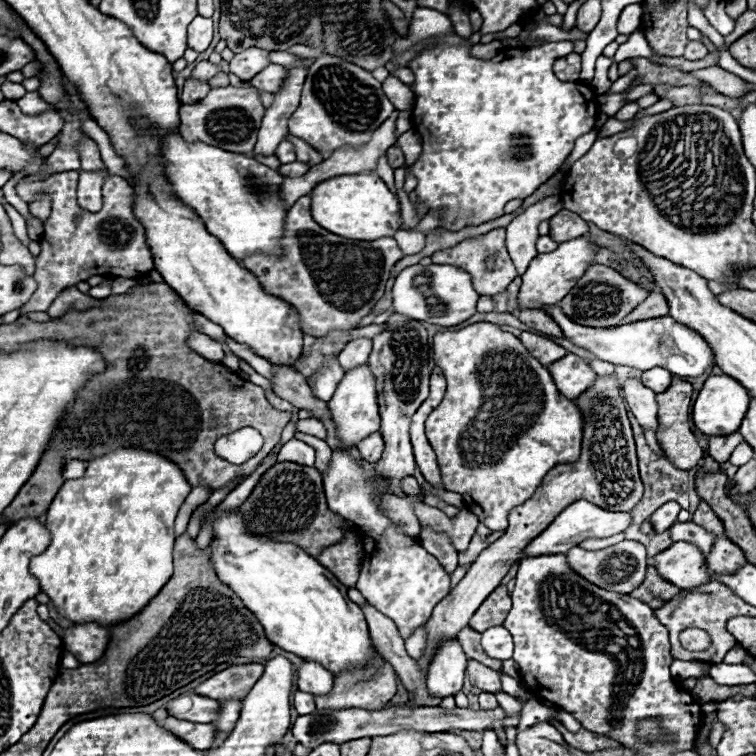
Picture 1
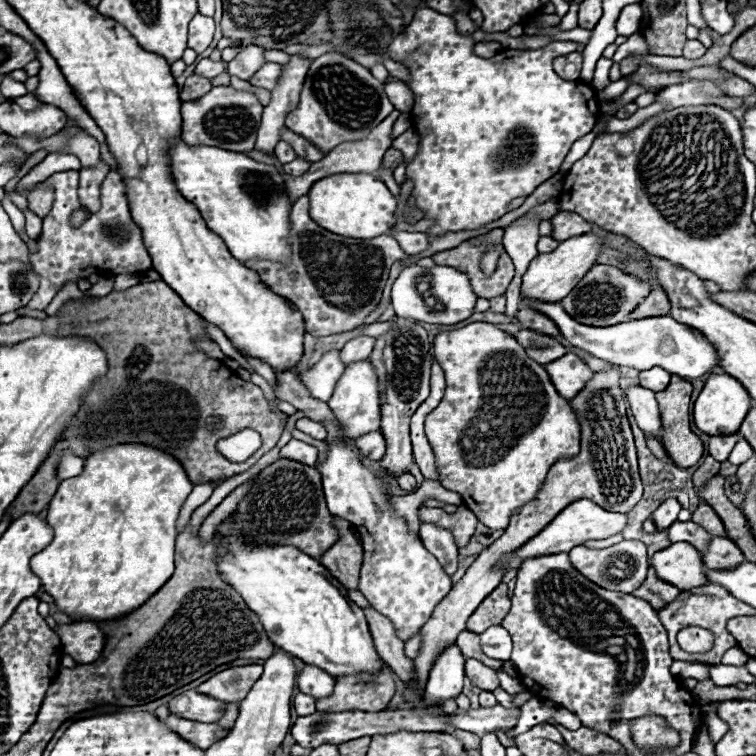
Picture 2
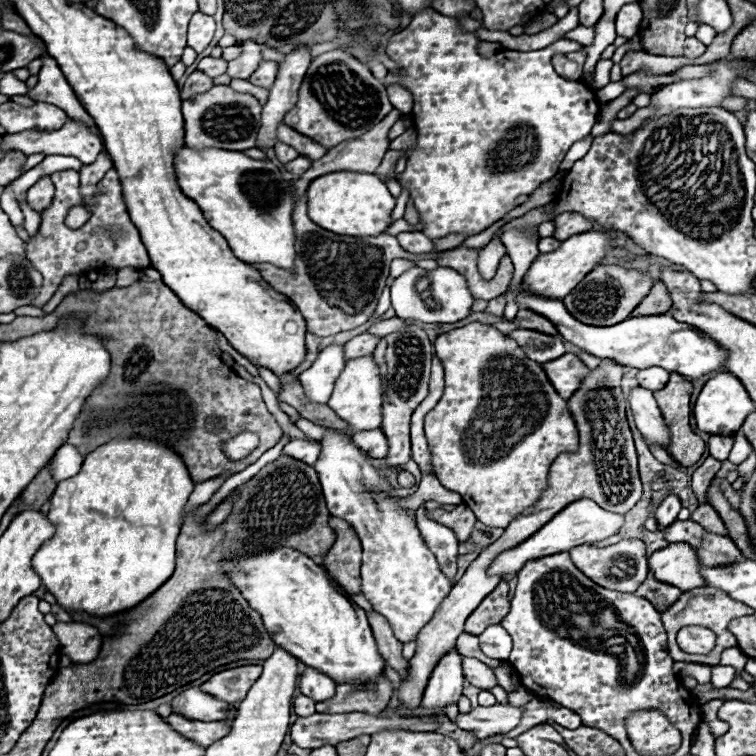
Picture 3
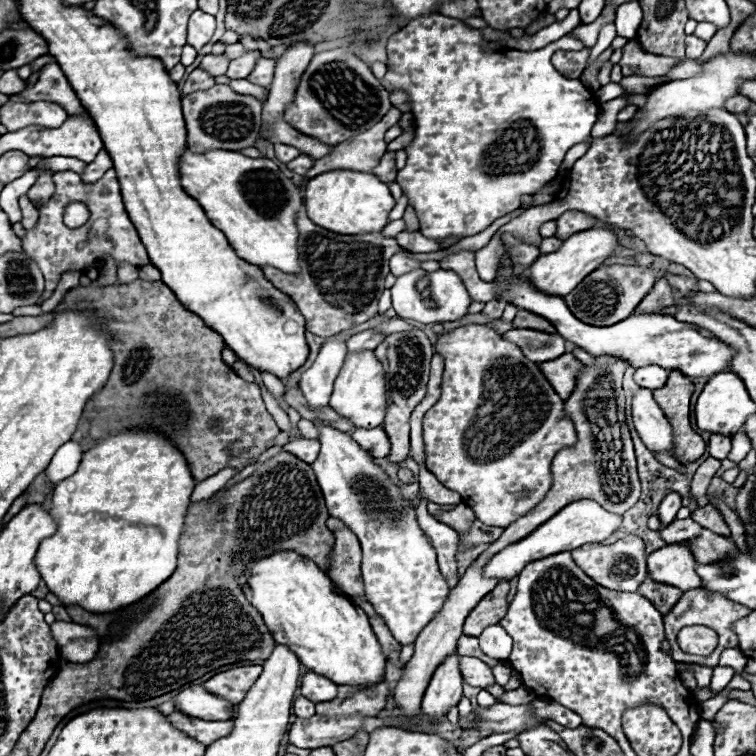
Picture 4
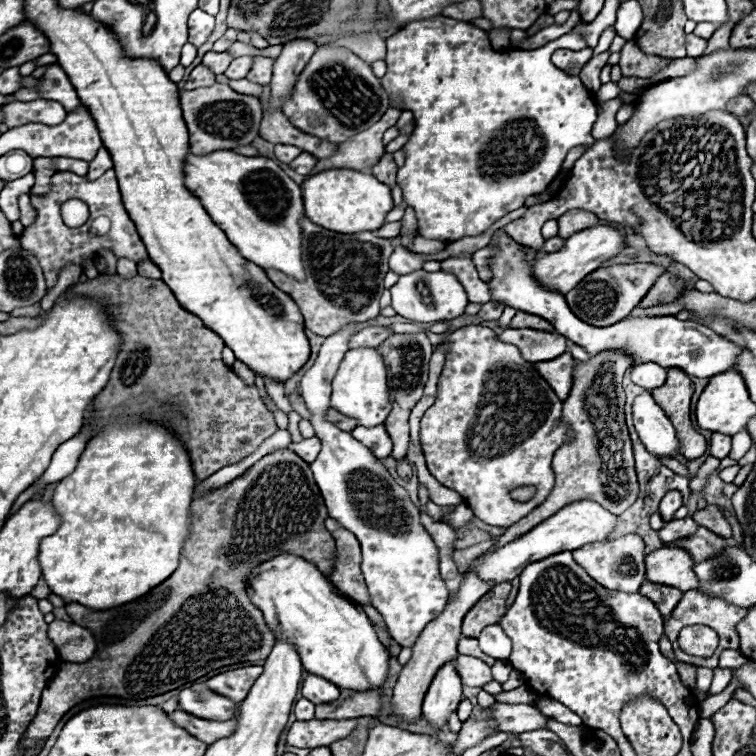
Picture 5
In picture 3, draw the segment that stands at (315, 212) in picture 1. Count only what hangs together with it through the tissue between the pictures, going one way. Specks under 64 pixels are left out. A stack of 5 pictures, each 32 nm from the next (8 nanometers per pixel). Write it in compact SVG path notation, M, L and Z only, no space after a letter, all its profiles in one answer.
M332 172L310 182L306 190L308 216L312 222L328 228L330 232L340 232L344 236L376 236L384 232L390 224L390 212L396 206L394 196L388 192L386 184L376 174L360 172Z

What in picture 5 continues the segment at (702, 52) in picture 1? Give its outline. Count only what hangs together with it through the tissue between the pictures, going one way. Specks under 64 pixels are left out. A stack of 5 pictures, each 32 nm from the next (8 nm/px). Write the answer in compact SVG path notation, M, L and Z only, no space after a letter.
M688 34L688 36L686 36L688 56L690 56L690 58L698 58L698 56L706 50L706 44L708 44L708 40L704 40L704 38L696 36L696 34Z

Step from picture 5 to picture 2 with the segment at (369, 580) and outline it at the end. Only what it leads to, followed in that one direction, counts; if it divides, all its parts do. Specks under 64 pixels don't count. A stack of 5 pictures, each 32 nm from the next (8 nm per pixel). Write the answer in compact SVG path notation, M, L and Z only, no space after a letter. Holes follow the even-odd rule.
M328 350L308 372L302 374L302 384L308 388L312 398L328 402L344 368L346 366L340 360L340 350ZM337 438L332 442L324 440L324 442L328 446L328 452L326 452L326 458L322 460L322 464L316 468L322 474L322 488L324 488L324 496L328 502L328 510L334 516L344 518L350 524L354 524L354 528L360 534L362 546L364 546L364 562L362 562L362 572L360 572L360 592L366 596L366 600L370 602L372 608L376 608L380 614L390 618L390 622L394 624L396 636L406 642L428 622L436 604L440 604L440 600L450 592L452 582L444 574L438 560L424 548L418 532L412 532L408 528L408 522L402 516L396 516L396 510L392 508L392 504L388 500L390 486L374 470L370 470L362 462L362 456L356 454L356 448L348 440L342 438Z

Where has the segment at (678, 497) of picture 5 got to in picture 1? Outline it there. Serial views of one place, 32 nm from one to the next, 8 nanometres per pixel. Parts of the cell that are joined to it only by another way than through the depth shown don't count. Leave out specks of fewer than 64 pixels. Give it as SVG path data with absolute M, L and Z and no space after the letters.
M674 500L662 504L662 506L650 516L650 522L652 522L654 530L656 530L656 532L664 532L664 530L668 530L668 528L676 522L678 512L680 512L680 506L678 506Z

